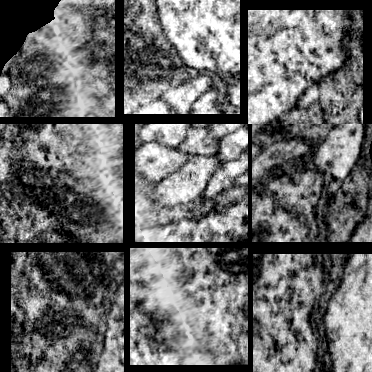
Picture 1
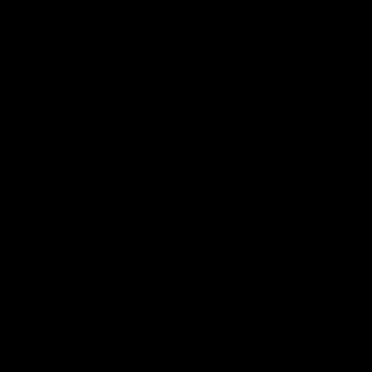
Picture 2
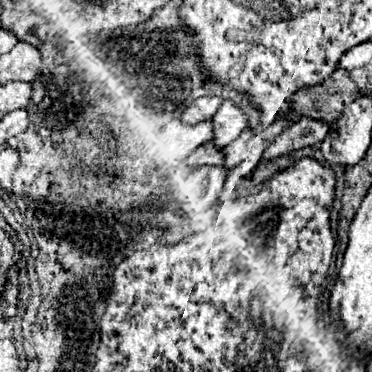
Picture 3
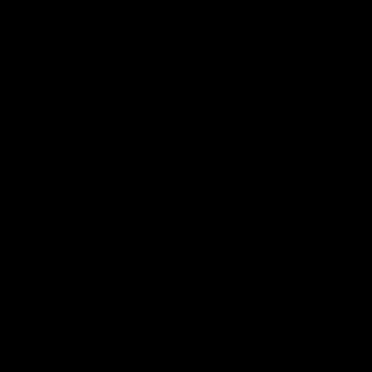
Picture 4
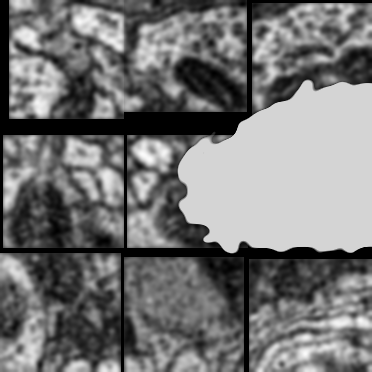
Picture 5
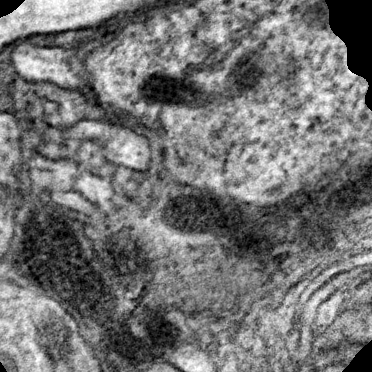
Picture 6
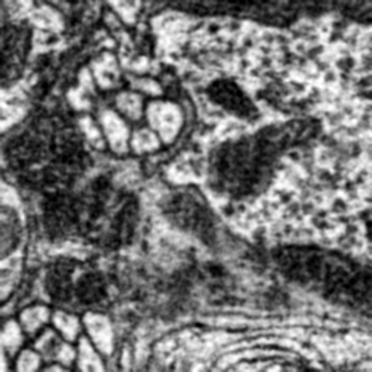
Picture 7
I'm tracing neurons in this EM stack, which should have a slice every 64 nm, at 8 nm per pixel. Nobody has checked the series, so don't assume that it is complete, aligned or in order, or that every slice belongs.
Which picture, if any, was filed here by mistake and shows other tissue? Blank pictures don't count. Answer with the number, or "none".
none

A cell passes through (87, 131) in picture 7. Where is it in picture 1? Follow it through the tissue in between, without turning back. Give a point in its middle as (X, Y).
(181, 98)

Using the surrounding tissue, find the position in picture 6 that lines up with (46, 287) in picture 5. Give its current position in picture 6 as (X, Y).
(85, 318)

